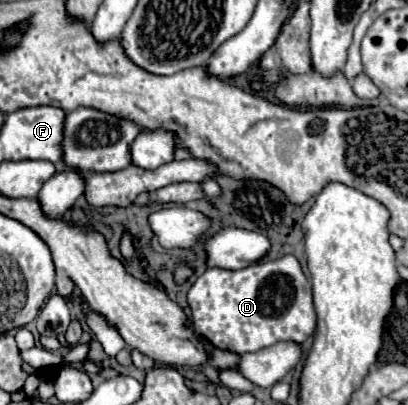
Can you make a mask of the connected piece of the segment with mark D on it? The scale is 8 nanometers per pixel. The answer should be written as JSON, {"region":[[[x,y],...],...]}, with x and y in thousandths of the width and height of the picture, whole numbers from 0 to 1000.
{"region":[[[718,630],[674,644],[630,644],[581,669],[507,664],[463,714],[458,743],[473,768],[478,817],[517,852],[586,877],[684,842],[743,847],[777,807],[762,699]]]}

